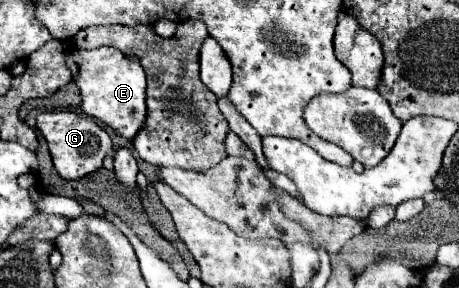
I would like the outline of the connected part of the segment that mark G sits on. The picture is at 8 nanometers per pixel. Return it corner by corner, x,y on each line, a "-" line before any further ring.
56,110
56,112
42,112
36,118
36,128
48,142
50,156
54,168
64,180
78,180
86,174
92,174
102,168
102,160
112,148
110,136
96,124
94,118
88,118
76,110

